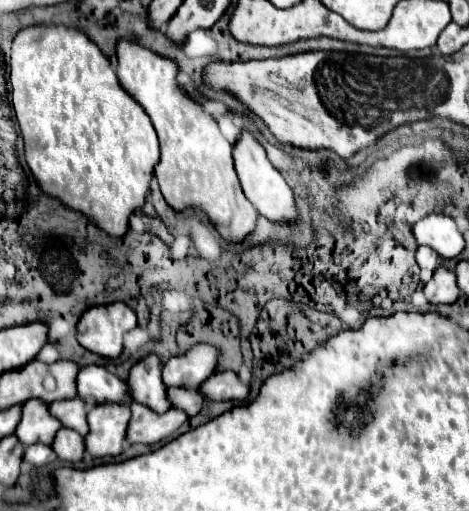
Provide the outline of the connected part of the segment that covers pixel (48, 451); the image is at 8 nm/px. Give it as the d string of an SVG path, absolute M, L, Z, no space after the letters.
M36 443L36 445L26 447L26 451L24 451L24 461L30 463L30 465L34 465L34 467L44 467L44 465L52 463L54 459L56 459L56 453L48 445Z

